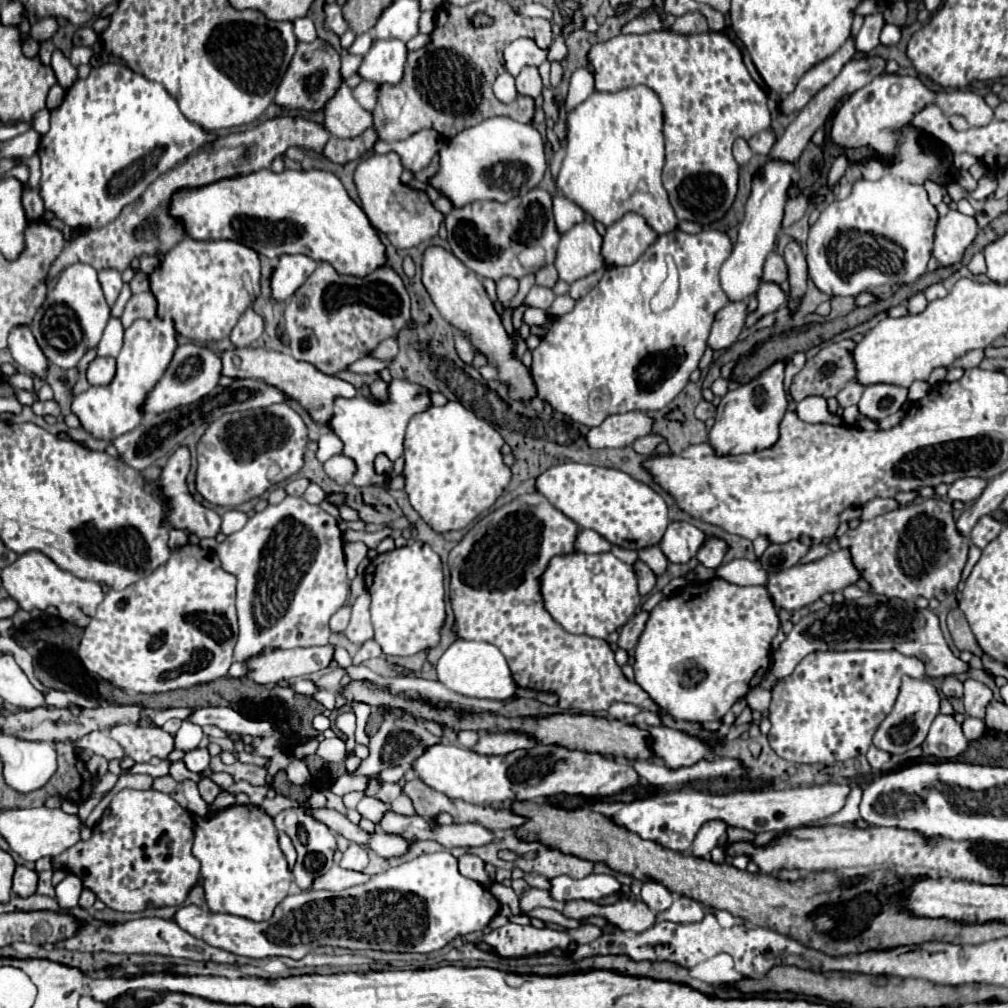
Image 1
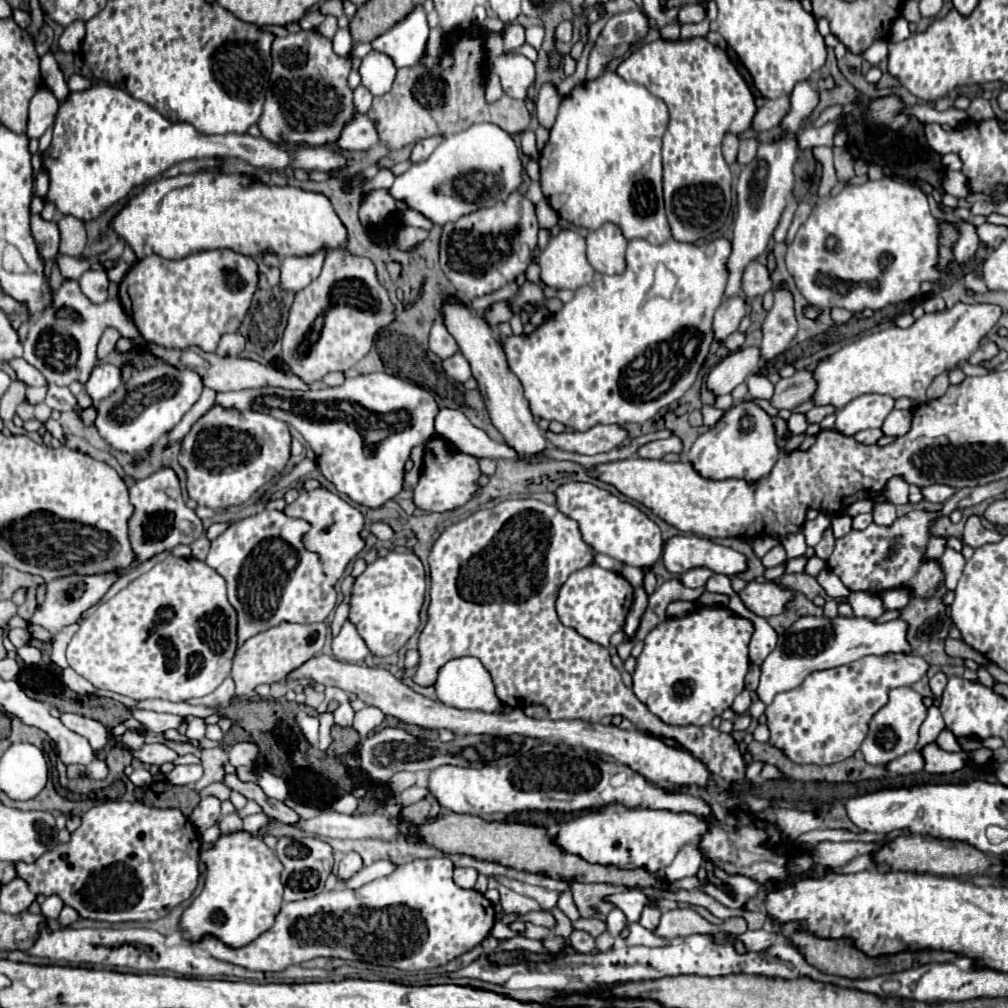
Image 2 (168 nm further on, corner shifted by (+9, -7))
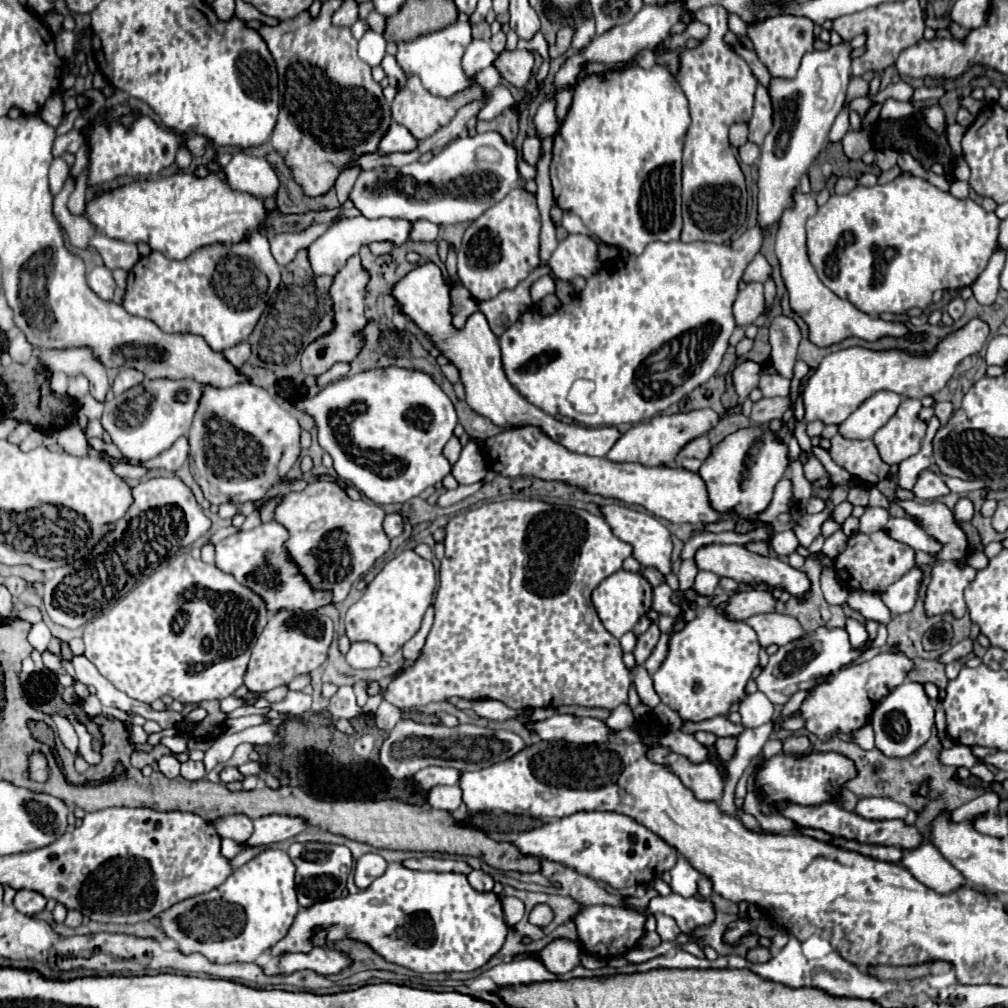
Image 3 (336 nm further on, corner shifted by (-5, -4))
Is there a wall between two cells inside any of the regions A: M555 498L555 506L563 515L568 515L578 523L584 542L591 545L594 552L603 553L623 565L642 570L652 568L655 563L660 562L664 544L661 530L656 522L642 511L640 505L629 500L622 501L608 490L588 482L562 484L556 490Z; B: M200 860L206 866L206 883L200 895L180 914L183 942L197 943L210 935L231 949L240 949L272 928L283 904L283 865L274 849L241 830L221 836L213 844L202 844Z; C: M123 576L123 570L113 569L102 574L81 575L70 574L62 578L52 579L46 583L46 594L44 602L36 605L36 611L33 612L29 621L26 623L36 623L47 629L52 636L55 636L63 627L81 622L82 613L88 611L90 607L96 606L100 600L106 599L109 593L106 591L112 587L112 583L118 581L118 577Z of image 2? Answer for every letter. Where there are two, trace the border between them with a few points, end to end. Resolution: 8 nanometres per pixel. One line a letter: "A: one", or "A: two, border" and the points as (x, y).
A: one
B: one
C: one

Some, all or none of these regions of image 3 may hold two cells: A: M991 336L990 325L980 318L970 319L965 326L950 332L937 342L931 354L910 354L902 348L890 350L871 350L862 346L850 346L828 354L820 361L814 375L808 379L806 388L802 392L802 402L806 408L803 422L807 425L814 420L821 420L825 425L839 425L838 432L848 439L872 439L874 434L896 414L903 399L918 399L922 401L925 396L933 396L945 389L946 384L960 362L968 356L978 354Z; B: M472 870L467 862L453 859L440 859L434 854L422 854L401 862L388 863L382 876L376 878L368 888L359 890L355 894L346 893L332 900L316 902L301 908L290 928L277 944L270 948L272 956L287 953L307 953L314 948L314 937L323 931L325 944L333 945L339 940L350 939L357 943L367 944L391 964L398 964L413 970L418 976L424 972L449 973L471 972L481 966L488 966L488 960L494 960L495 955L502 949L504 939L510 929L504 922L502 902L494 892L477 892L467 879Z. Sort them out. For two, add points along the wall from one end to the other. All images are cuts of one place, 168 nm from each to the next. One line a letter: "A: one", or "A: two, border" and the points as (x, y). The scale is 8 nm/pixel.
A: two, border (902, 399), (891, 390), (882, 389), (875, 391), (838, 424)
B: two, border (400, 863), (409, 869), (460, 871), (466, 875)

